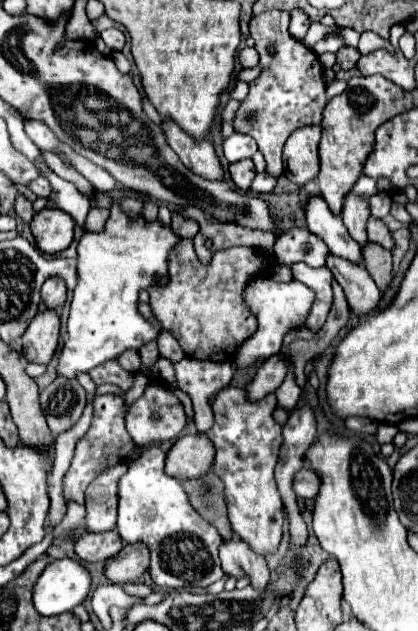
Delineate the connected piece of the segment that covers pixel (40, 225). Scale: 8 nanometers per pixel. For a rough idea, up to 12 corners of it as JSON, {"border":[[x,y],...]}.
{"border":[[55,207],[31,221],[37,247],[49,255],[71,245],[73,217]]}

